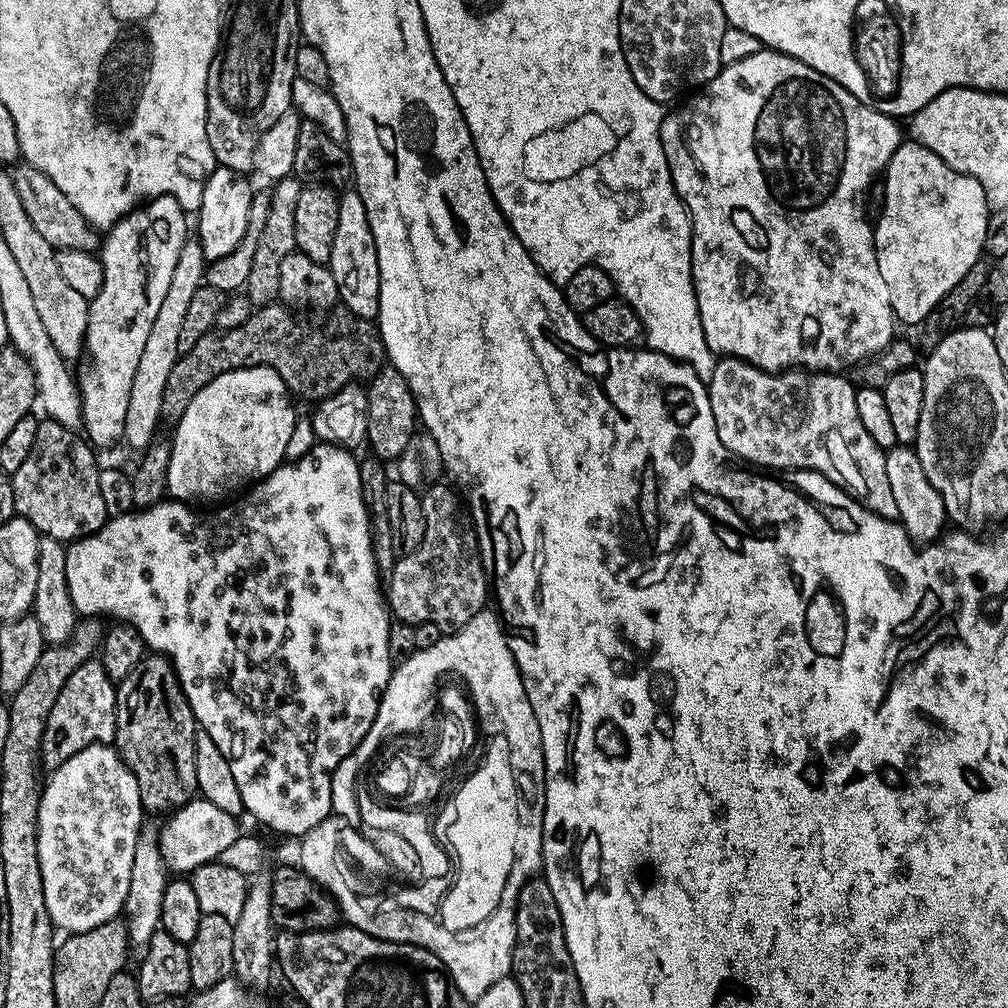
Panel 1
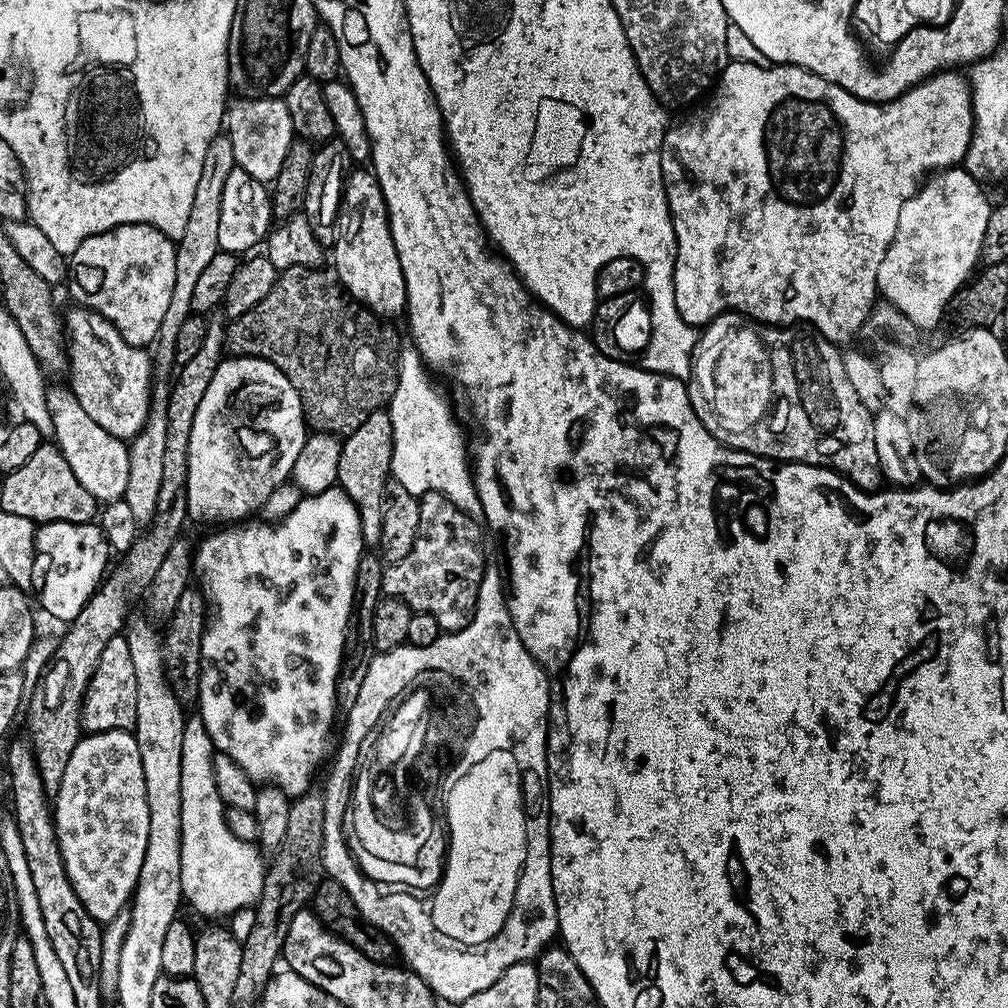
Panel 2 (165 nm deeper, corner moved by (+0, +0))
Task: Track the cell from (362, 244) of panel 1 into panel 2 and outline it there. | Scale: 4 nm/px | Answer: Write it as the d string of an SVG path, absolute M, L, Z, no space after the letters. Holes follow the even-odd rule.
M356 166L353 169L353 172L349 171L342 180L342 223L336 233L334 245L336 273L345 290L352 295L353 300L357 304L363 304L375 316L381 318L403 317L408 306L406 282L402 274L402 262L398 262L398 250L394 250L394 238L390 234L388 211L386 202L382 198L380 184L376 180L376 173L367 167Z

